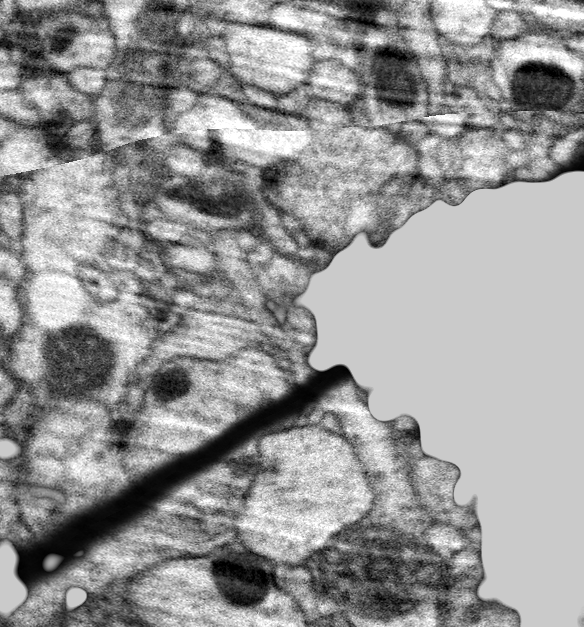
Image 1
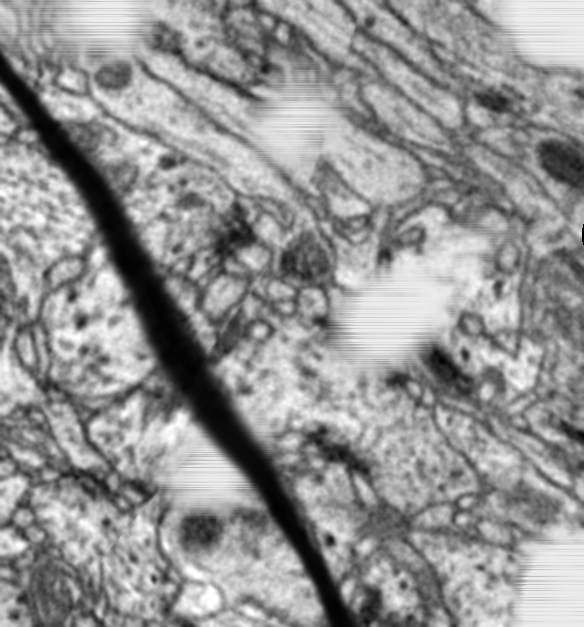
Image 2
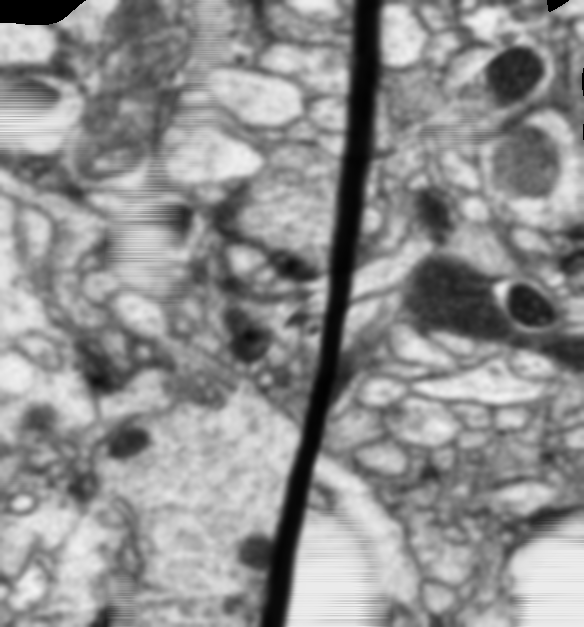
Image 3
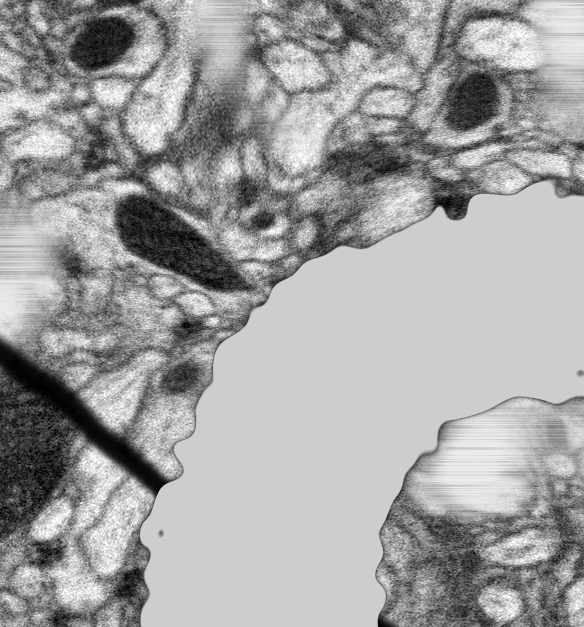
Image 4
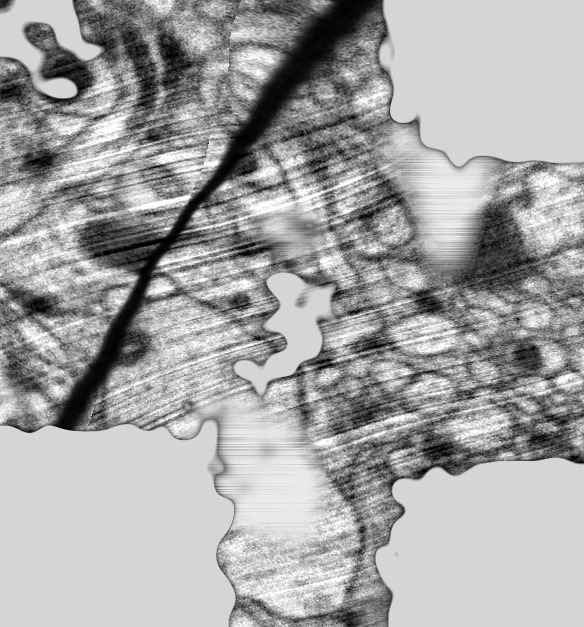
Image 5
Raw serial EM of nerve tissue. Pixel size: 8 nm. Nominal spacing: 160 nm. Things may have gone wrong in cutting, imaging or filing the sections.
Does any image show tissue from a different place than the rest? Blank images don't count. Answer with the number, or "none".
2

